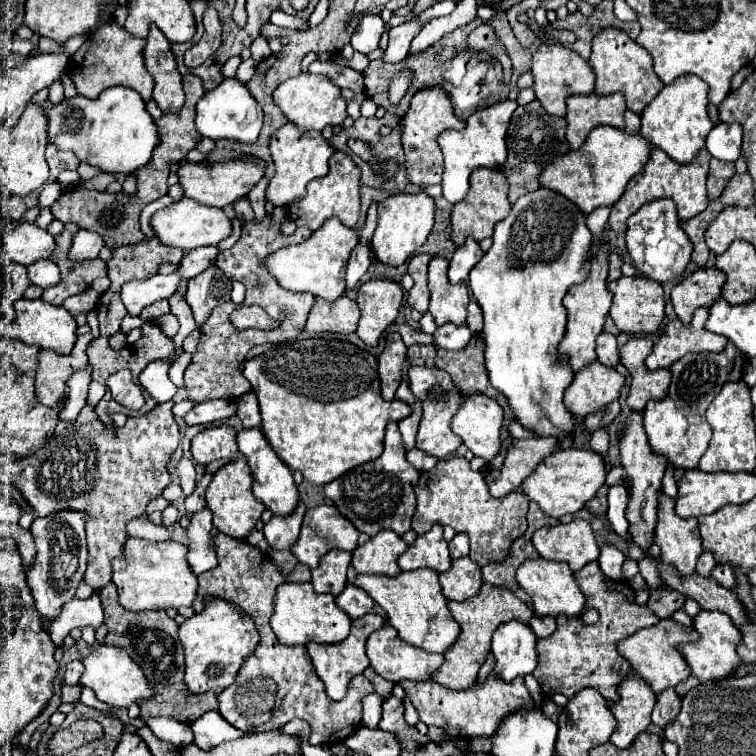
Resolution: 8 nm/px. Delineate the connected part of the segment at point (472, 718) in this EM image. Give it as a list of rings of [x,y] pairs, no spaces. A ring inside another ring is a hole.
[[[495,672],[487,676],[485,682],[475,682],[473,686],[465,690],[449,690],[437,682],[399,682],[405,690],[411,704],[417,708],[421,722],[427,726],[441,726],[455,738],[471,738],[471,736],[491,736],[499,722],[519,710],[519,708],[533,708],[533,700],[529,696],[529,690],[525,688],[523,678],[515,678],[511,682],[501,680]]]

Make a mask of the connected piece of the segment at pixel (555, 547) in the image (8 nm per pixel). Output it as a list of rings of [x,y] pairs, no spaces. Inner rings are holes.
[[[573,518],[569,524],[555,524],[539,528],[533,534],[533,546],[545,560],[567,562],[573,572],[597,560],[599,546],[595,542],[591,524]]]

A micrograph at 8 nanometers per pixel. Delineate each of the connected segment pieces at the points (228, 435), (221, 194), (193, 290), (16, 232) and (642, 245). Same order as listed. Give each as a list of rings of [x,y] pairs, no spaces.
[[[217,426],[199,432],[191,440],[193,460],[205,466],[217,458],[233,458],[233,460],[239,458],[239,448],[235,438],[237,432],[231,426]]]
[[[235,160],[235,162],[223,162],[223,164],[219,162],[213,166],[185,162],[179,166],[177,176],[179,176],[179,184],[183,188],[183,196],[193,198],[205,206],[225,208],[225,206],[237,202],[239,198],[247,196],[249,190],[255,186],[255,182],[263,176],[263,172],[265,172],[265,164],[261,160]]]
[[[209,266],[209,270],[189,280],[185,298],[193,310],[197,326],[203,326],[203,322],[209,318],[209,312],[221,300],[231,300],[231,280],[217,266]]]
[[[29,222],[11,226],[3,234],[3,252],[23,266],[29,266],[41,258],[49,258],[53,248],[55,248],[53,236],[47,230]]]
[[[659,198],[641,206],[629,220],[627,220],[627,250],[635,264],[635,268],[657,282],[667,282],[683,274],[691,260],[691,242],[685,238],[685,232],[679,226],[675,202],[669,198]]]

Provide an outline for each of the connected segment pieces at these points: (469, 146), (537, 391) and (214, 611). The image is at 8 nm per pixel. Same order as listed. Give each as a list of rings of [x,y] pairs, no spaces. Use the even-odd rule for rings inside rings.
[[[505,100],[505,102],[497,102],[489,108],[477,110],[467,118],[467,124],[463,130],[445,130],[439,134],[437,144],[443,152],[443,196],[455,204],[459,200],[463,200],[469,192],[467,180],[473,168],[485,166],[485,168],[501,168],[505,158],[507,158],[507,146],[505,146],[505,134],[509,128],[509,120],[513,110],[517,108],[517,102]]]
[[[539,188],[519,198],[511,206],[509,216],[495,224],[491,248],[469,272],[469,290],[483,310],[481,336],[485,340],[485,368],[489,382],[509,400],[515,420],[537,436],[553,436],[561,440],[573,436],[577,426],[575,416],[571,416],[563,404],[563,392],[573,382],[573,370],[567,356],[557,350],[557,344],[561,344],[567,326],[567,310],[561,300],[571,286],[587,278],[591,242],[593,236],[585,224],[583,212],[561,194]]]
[[[215,598],[205,604],[203,612],[193,614],[179,626],[179,640],[185,650],[185,682],[189,692],[201,694],[215,690],[219,694],[229,684],[233,684],[233,678],[237,676],[243,660],[253,654],[259,642],[259,634],[247,612],[243,612],[233,602]]]

